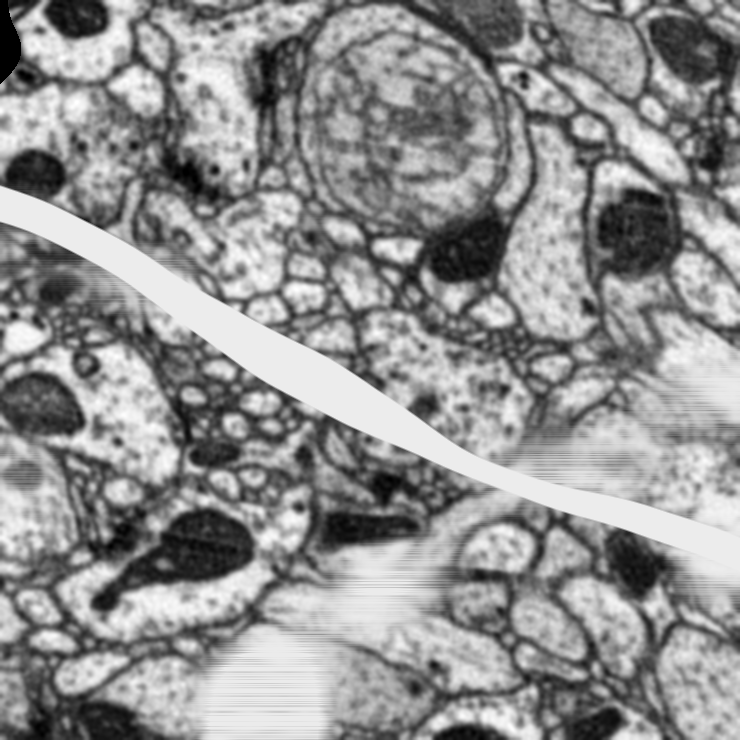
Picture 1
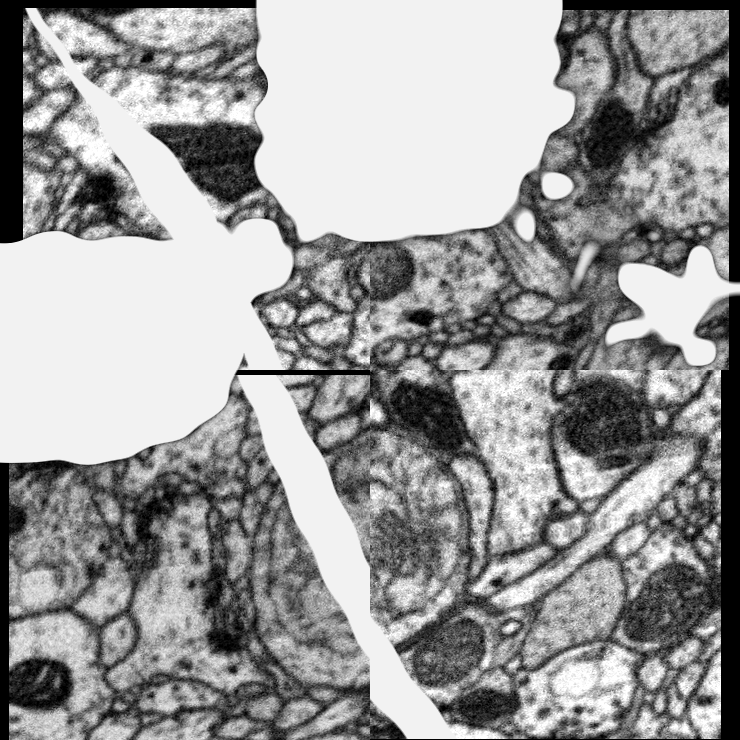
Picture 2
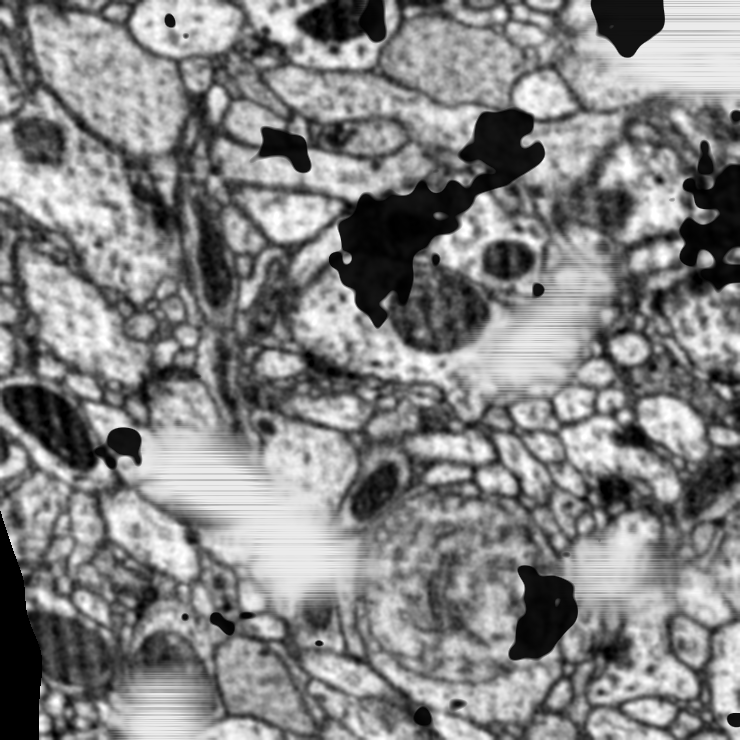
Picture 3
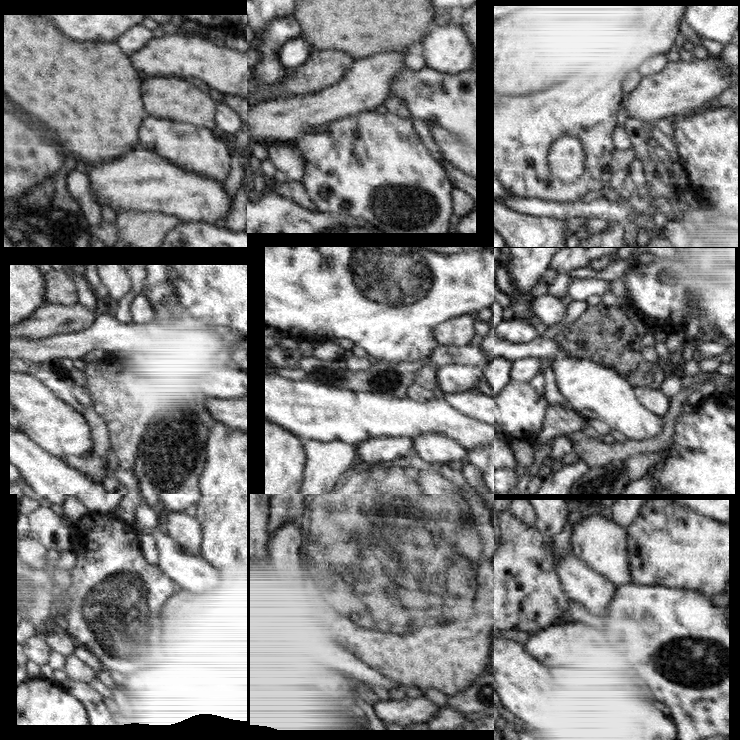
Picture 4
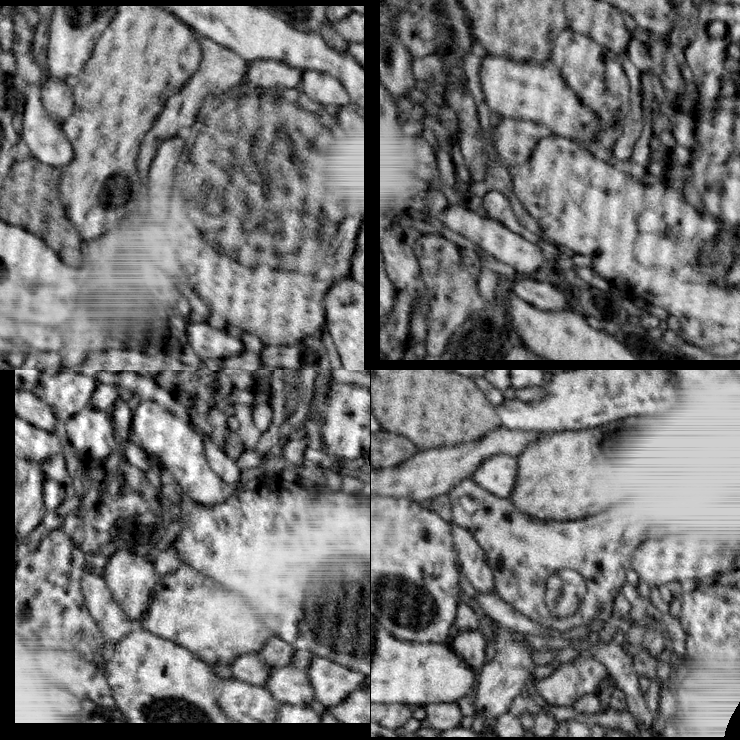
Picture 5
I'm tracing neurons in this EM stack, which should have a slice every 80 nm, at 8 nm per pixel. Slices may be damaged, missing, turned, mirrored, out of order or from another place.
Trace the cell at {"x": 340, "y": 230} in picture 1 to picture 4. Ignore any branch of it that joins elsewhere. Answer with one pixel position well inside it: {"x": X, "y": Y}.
{"x": 432, "y": 448}

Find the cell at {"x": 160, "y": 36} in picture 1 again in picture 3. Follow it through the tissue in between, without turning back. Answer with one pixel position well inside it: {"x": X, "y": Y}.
{"x": 691, "y": 642}

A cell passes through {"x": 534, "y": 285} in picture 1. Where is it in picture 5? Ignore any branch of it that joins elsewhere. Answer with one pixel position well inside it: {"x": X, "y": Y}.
{"x": 146, "y": 55}

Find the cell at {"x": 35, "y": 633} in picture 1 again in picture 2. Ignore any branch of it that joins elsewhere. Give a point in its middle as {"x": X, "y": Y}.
{"x": 50, "y": 76}

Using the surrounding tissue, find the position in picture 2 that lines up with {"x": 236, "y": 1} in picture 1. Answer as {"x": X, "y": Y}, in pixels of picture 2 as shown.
{"x": 190, "y": 688}

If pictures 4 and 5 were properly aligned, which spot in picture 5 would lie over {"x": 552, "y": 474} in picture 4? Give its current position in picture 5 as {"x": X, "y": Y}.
{"x": 104, "y": 506}

